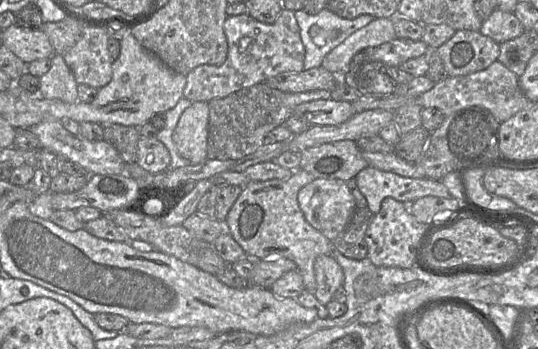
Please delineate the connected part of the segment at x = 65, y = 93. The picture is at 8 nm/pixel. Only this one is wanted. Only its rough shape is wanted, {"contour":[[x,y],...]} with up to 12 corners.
{"contour":[[62,54],[39,78],[45,99],[78,102],[78,84]]}

